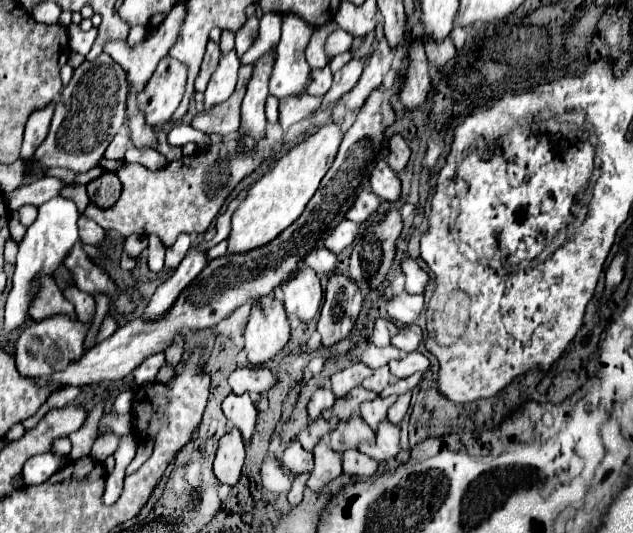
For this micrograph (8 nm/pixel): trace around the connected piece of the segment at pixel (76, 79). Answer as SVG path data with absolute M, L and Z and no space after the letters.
M107 54L97 56L93 62L83 62L75 68L71 82L61 92L61 104L55 106L55 114L51 120L51 130L43 144L37 148L33 160L43 162L43 166L63 166L73 172L87 172L89 168L95 168L99 160L103 158L103 152L107 144L113 140L117 130L123 126L125 120L125 100L127 100L127 80L123 74L123 68L115 64Z

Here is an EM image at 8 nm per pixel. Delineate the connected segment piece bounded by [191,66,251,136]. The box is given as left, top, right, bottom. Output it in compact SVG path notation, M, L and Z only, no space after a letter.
M241 66L237 86L235 86L235 92L231 94L231 98L227 98L227 102L223 102L219 106L213 106L209 110L195 114L191 120L191 126L205 134L219 134L219 136L237 132L237 128L241 124L241 102L249 78L251 78L251 66Z

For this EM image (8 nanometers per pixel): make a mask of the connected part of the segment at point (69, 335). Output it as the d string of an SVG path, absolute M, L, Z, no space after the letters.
M55 314L51 318L43 318L43 322L27 324L15 340L17 370L23 376L49 376L55 370L63 370L83 354L83 340L87 330L89 324L75 318L67 318L65 314Z

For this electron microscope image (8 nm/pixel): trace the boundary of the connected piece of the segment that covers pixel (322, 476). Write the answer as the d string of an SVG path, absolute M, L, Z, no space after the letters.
M321 440L315 450L315 468L309 474L307 480L307 488L311 490L321 490L323 486L327 486L331 480L335 480L337 476L341 476L341 454L331 450L331 446L327 446L325 440Z

